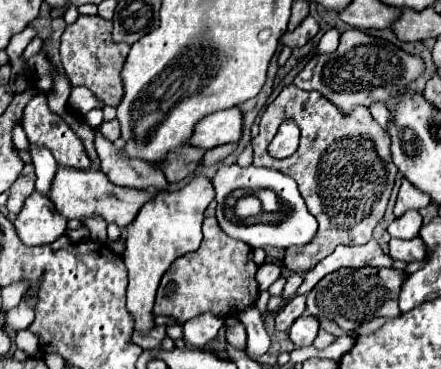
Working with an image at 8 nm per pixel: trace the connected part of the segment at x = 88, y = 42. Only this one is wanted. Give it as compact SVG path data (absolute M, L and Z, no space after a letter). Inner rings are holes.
M79 17L73 25L69 25L61 35L61 65L65 69L65 75L73 87L83 85L87 87L99 101L105 105L117 107L123 99L123 81L121 81L121 69L123 61L129 53L127 43L115 43L111 39L111 21L105 21L101 17Z

